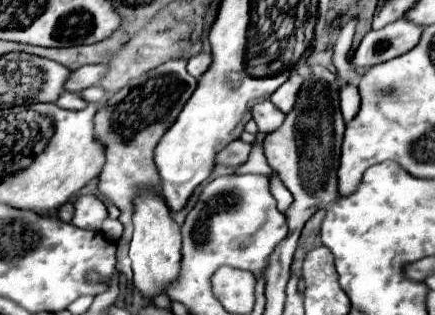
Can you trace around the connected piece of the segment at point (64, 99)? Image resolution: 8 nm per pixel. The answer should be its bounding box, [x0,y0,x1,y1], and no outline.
[55,91,87,109]

